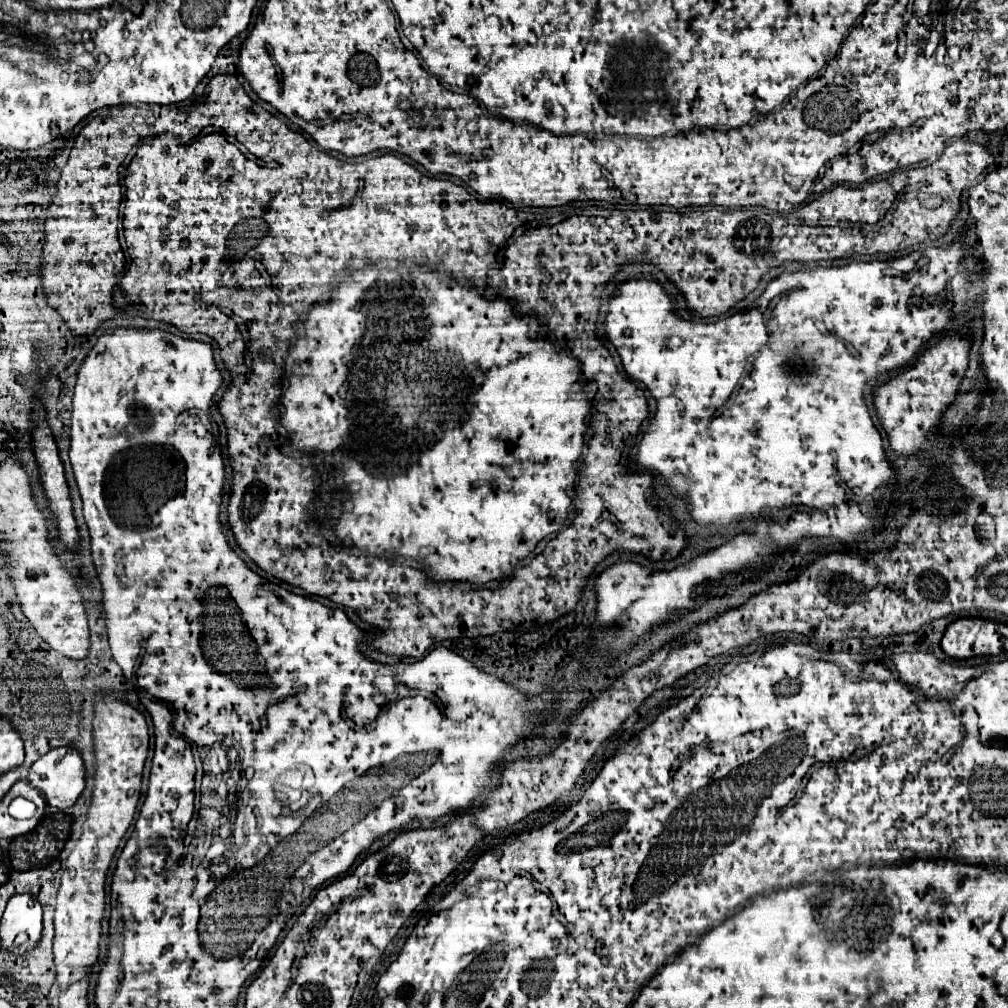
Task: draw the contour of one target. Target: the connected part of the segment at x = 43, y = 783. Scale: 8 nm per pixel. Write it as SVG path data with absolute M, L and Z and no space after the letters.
M60 746L50 750L48 754L40 756L28 774L28 780L34 788L38 788L50 806L58 808L58 810L66 810L70 808L82 794L84 786L86 786L86 768L84 768L84 760L82 760L82 752L78 752L78 748L74 746Z

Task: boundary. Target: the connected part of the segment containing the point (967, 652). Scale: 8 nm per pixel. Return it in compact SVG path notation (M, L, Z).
M962 618L946 628L942 650L950 658L966 660L972 656L996 656L1004 650L1004 644L994 622Z

